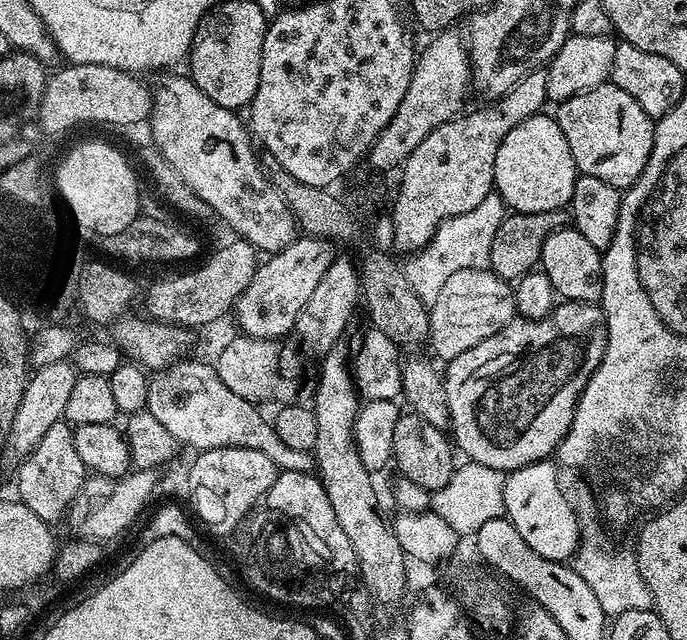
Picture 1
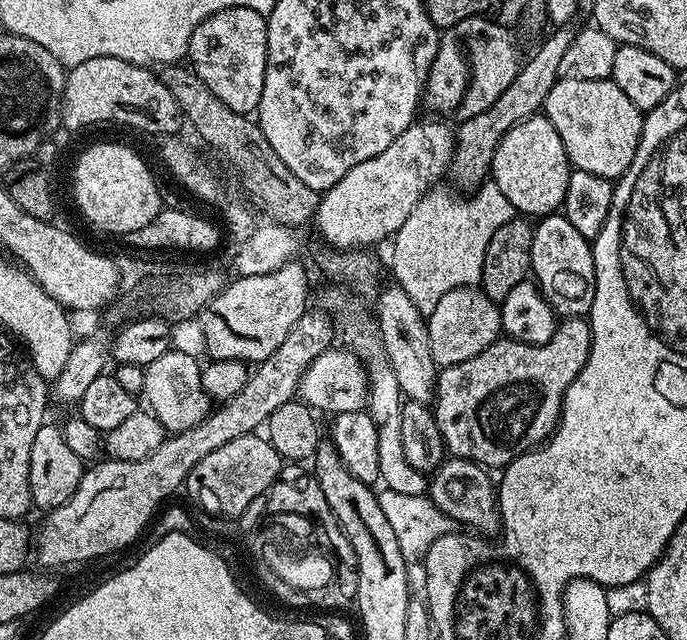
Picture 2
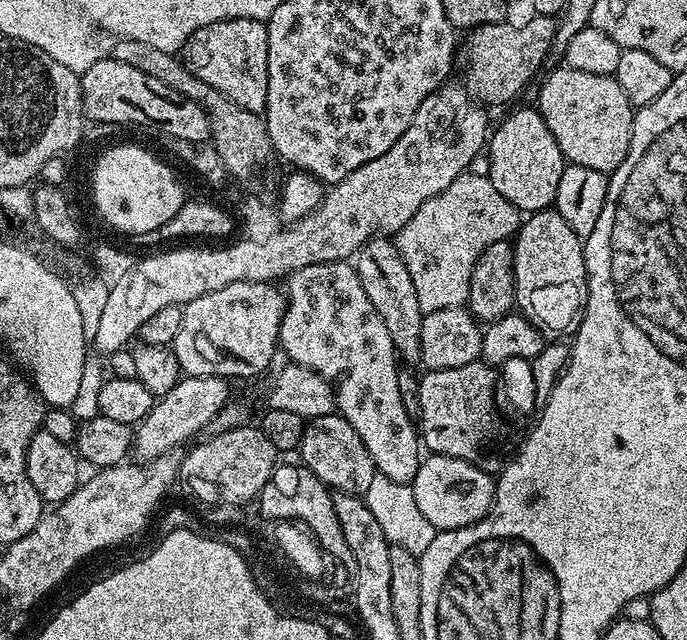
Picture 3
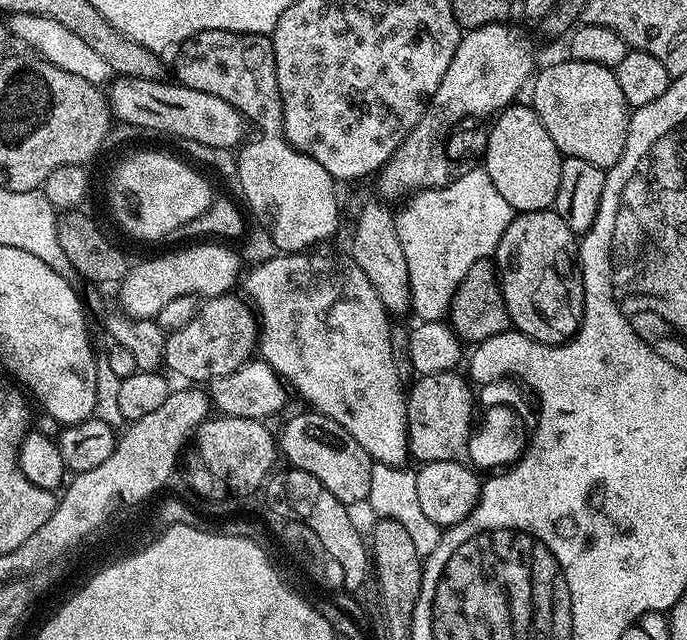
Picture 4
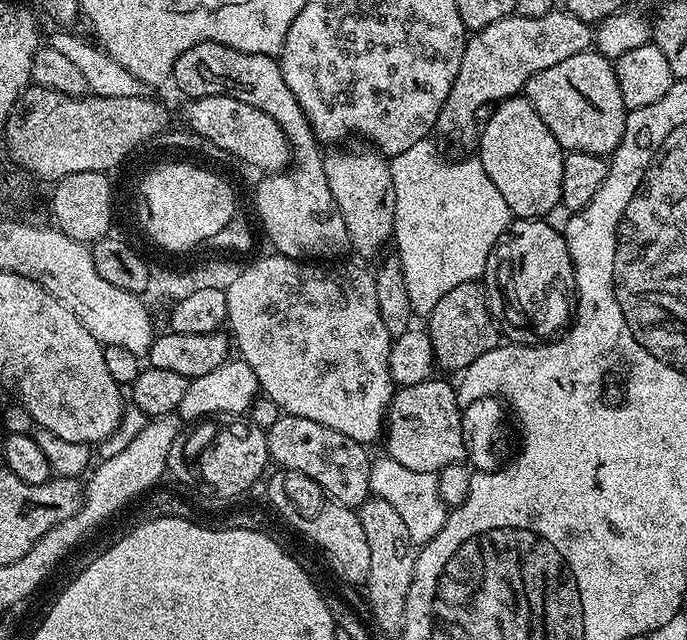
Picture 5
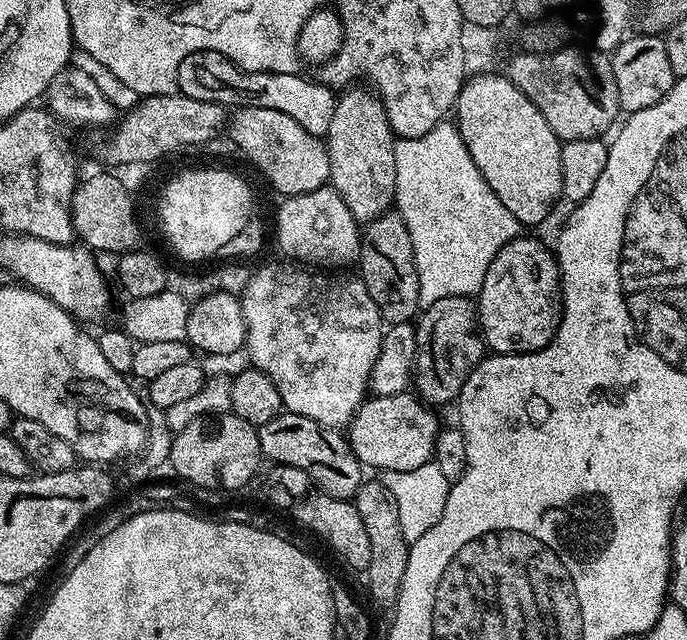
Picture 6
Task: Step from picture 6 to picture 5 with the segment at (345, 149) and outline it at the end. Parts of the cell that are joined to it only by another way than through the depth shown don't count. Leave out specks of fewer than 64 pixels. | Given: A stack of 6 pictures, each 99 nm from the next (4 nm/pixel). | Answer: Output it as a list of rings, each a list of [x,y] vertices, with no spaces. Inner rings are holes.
[[[360,146],[364,148],[348,148],[345,152],[336,152],[340,150],[332,150],[332,152],[323,157],[324,169],[326,170],[326,182],[330,186],[330,194],[332,195],[332,202],[338,206],[338,210],[342,214],[342,222],[346,222],[346,234],[348,235],[348,242],[351,251],[354,253],[361,252],[364,256],[372,256],[384,243],[393,239],[392,231],[394,230],[394,206],[396,205],[397,196],[394,194],[394,182],[392,181],[392,165],[381,153],[373,150],[368,146]]]

